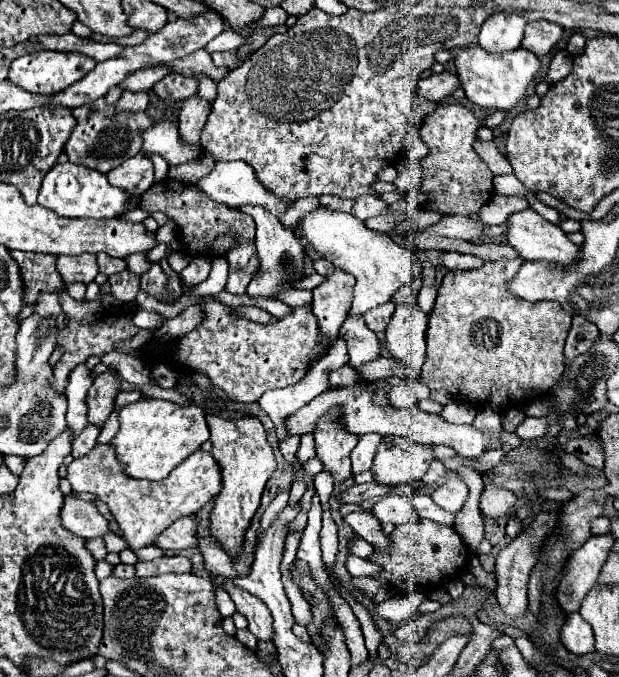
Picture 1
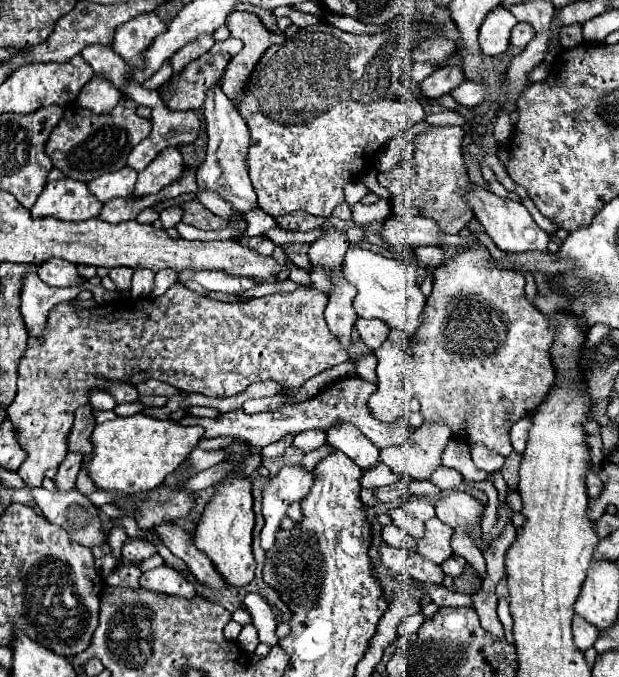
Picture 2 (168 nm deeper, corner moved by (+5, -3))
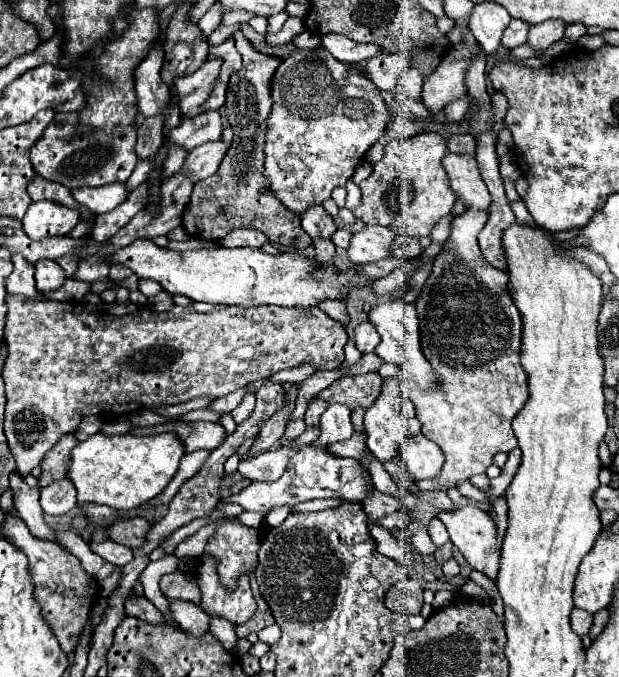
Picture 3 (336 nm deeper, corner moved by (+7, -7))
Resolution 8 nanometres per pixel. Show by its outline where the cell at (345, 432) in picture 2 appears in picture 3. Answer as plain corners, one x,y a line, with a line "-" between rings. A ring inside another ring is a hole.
329,405
329,409
321,415
321,423
319,423
319,443
321,445
331,445
331,443
339,443
343,439
349,439
355,429
351,425
351,419
349,419
349,409
345,405

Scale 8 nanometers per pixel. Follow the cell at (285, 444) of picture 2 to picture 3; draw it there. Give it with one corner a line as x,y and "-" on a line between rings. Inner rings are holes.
299,419
299,421
289,421
285,433
281,435
281,441
283,441
283,439
295,439
295,437
299,437
303,431
305,431
305,421
303,421
303,419

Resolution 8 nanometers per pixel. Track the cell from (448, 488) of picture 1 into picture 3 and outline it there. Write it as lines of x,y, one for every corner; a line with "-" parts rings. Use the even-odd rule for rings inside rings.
467,503
467,505
455,507
455,511
439,511
437,517
445,523
453,545
463,553
467,563
473,569
485,573
489,579
495,581
497,579
497,569
499,569
499,553
495,549
495,523
489,517
489,513
481,511
473,503

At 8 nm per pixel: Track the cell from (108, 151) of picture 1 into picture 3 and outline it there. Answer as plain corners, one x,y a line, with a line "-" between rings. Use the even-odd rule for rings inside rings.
57,113
41,139
31,147
31,163
41,177
57,181
69,189
99,187
129,179
137,163
135,143
135,125
117,125
111,133
105,133
103,129
79,133
79,113

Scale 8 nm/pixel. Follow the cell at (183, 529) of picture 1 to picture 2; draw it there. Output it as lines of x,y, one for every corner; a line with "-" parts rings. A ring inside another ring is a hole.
127,539
121,547
121,555
127,561
135,561
135,563
151,557
153,553
157,553
155,545
151,545
149,541
143,541
143,539

